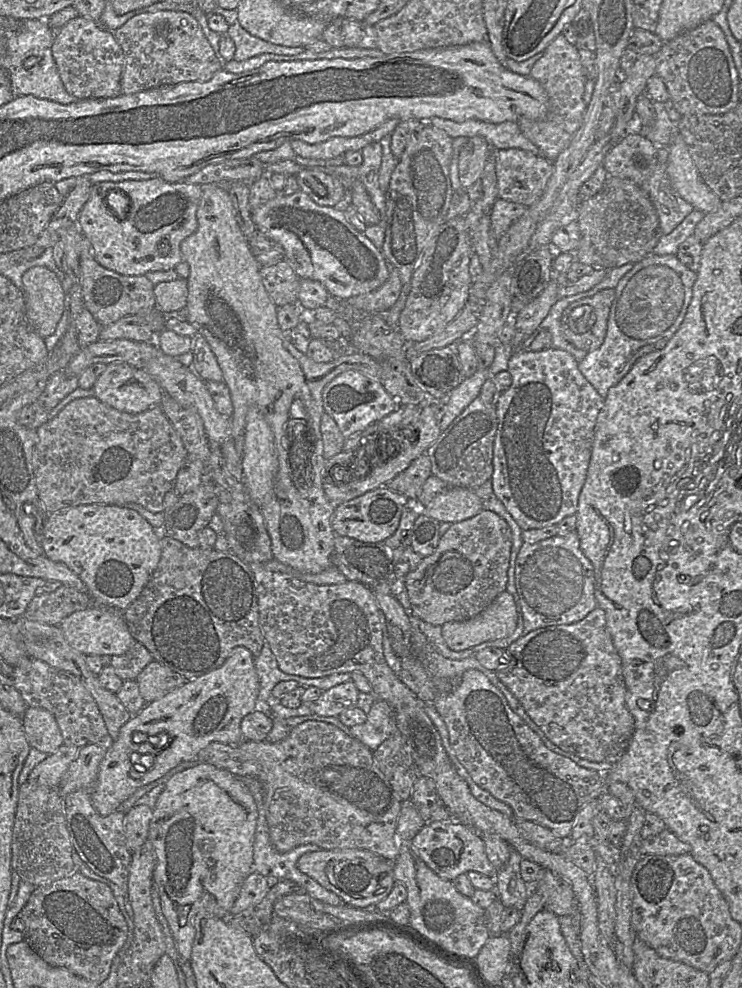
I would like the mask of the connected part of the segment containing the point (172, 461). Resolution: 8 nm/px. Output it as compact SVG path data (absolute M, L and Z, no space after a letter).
M81 397L67 404L54 418L48 420L37 429L38 443L36 452L36 485L38 496L45 509L56 512L63 508L87 504L113 504L123 506L128 503L136 503L154 513L165 512L164 497L168 491L172 491L177 474L188 456L188 452L181 437L165 415L161 406L156 406L138 414L130 414L116 410L101 402L96 397Z

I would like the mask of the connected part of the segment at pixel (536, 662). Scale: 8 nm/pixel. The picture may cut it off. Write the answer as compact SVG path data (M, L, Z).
M600 607L576 623L547 626L522 634L504 649L504 659L504 666L496 671L497 677L553 744L591 762L614 765L621 759L631 743L634 719L626 705L621 660Z

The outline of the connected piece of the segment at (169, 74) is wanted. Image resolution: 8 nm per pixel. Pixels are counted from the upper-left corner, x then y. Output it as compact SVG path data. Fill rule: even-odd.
M187 12L138 14L113 34L124 55L121 92L125 95L183 82L207 82L224 69L198 21Z

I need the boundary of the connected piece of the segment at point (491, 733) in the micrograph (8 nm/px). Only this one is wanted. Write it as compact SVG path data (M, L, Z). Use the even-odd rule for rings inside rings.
M477 669L466 670L457 681L456 686L449 692L442 692L439 696L437 696L432 705L443 718L448 729L450 744L455 751L458 760L468 771L473 781L480 788L488 791L496 799L510 806L513 810L514 818L516 819L532 821L535 824L550 829L558 838L569 840L571 831L581 809L590 801L600 798L600 796L606 791L606 782L602 773L581 767L571 759L549 750L539 736L511 709L499 689L489 681L485 674Z

